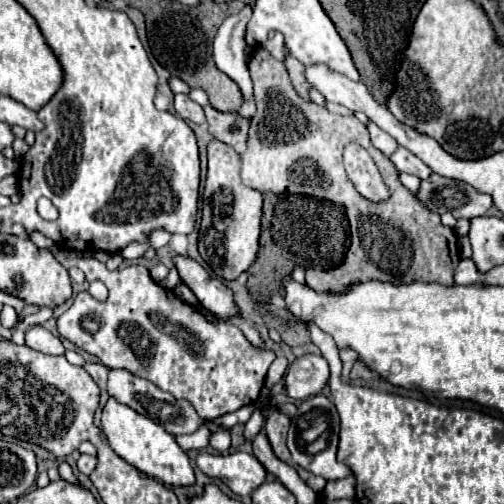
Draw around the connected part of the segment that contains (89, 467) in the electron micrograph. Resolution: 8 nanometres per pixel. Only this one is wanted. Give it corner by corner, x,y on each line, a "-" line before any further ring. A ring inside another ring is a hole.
81,455
79,461
77,461
77,469
85,475
89,475
97,465
97,457
91,457
91,455

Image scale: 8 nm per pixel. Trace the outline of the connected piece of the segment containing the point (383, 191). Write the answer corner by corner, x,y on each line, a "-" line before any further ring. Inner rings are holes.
349,143
343,151
343,163
349,179
355,183
357,191
371,199
371,201
383,201
387,199
387,187
371,159
371,155
357,143

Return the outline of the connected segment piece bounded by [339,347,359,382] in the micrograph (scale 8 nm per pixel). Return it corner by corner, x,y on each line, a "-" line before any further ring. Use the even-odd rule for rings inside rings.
349,347
341,349
341,351
339,351
339,355
341,355
341,361
343,361
342,377
345,377
348,382
351,367
353,367
353,365
359,361
359,357
357,357
357,353
355,353
353,349
349,349

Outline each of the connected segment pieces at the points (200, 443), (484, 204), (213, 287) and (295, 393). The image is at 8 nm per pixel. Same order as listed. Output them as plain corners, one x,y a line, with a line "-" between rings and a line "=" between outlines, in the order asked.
199,427
195,433
189,433
189,435
177,435
175,441
179,443
179,447
183,451
189,451
189,449
203,449
209,445
209,427
=
435,173
421,181
415,197
429,211
435,211
439,215
451,213
455,219
481,217
491,207
489,195
479,195
471,185
=
175,257
177,271
183,283
195,293
199,303
217,319
231,319
239,315
239,307
233,301
231,289
217,277
211,277
197,261
191,257
=
321,355
297,357
285,373
285,389
293,399
317,395
329,381
329,365

